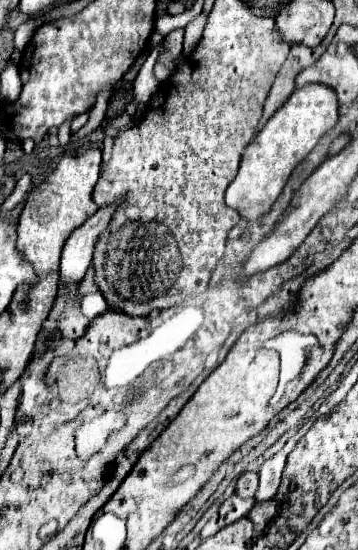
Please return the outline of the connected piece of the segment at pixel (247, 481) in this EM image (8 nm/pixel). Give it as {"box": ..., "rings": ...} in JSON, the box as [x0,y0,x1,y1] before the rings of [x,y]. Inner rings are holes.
{"box":[236,478,258,498],"rings":[[[238,478],[236,482],[236,494],[240,498],[254,498],[254,492],[258,488],[258,478]]]}

